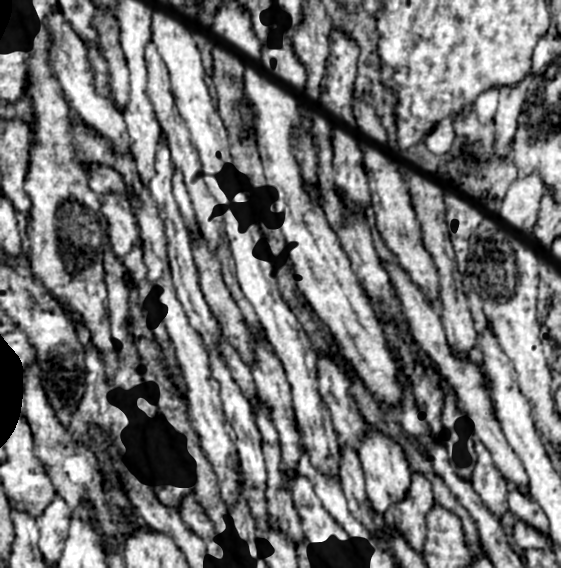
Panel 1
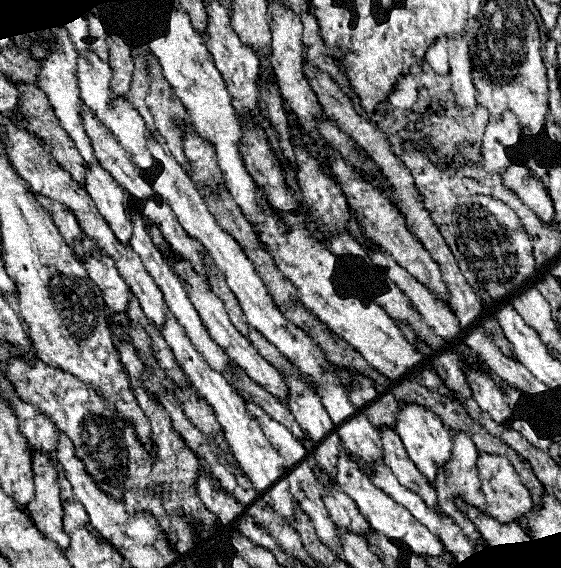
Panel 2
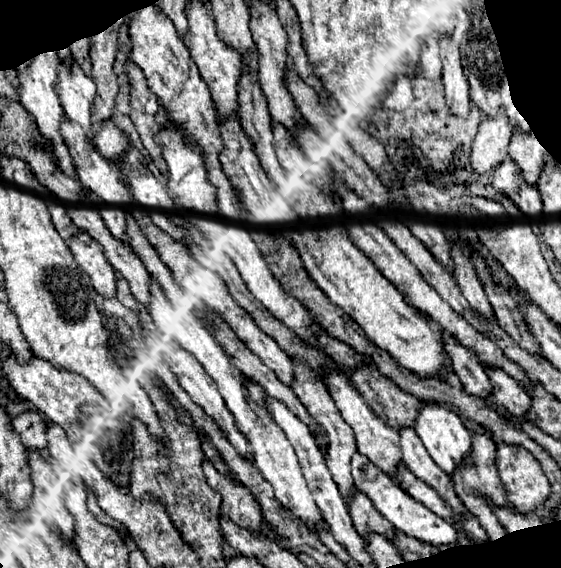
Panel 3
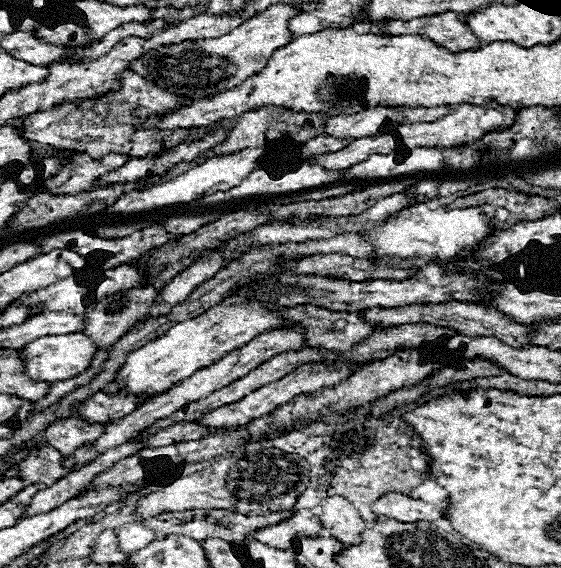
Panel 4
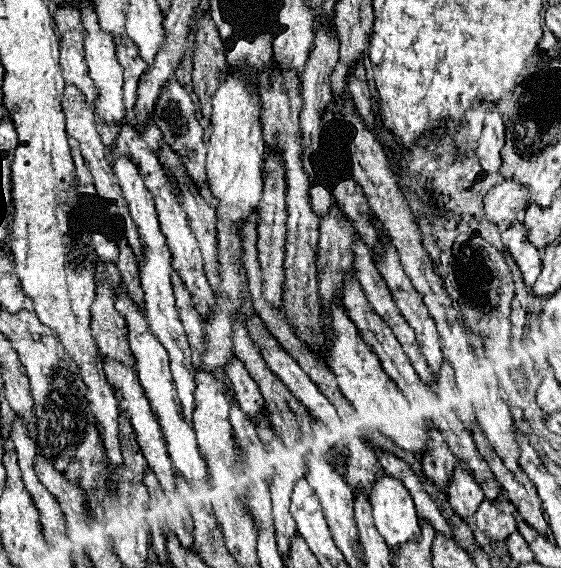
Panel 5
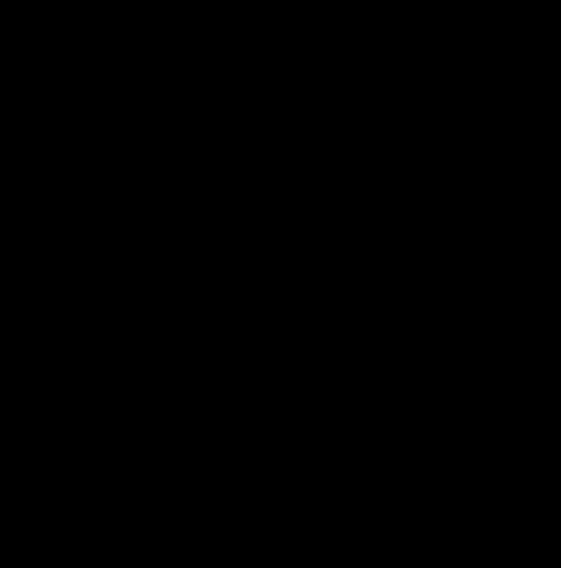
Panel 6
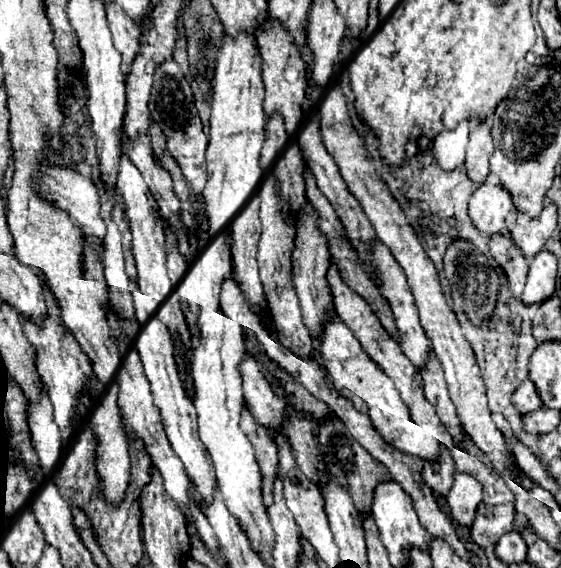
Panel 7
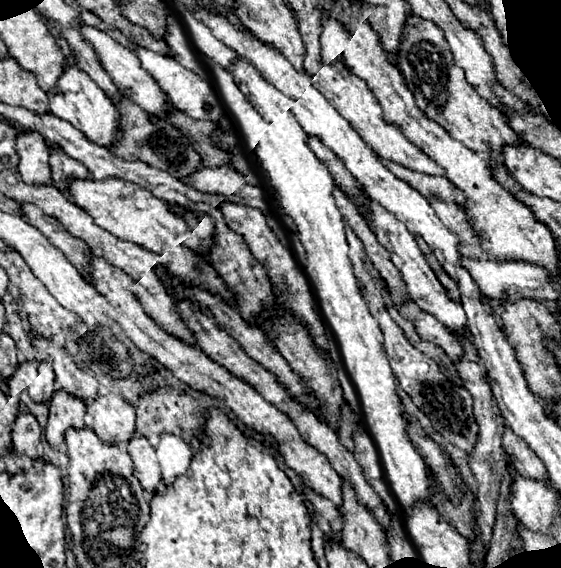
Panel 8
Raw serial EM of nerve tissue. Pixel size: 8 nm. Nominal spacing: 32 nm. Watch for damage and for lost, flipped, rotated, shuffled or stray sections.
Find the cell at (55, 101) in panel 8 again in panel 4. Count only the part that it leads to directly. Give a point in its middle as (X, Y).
(53, 359)

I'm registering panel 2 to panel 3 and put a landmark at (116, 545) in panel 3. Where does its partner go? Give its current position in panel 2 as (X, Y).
(110, 566)

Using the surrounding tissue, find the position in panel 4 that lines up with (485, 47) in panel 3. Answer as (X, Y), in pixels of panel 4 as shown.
(431, 552)

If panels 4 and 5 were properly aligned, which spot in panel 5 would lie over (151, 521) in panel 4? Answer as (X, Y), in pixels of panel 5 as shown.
(538, 381)

